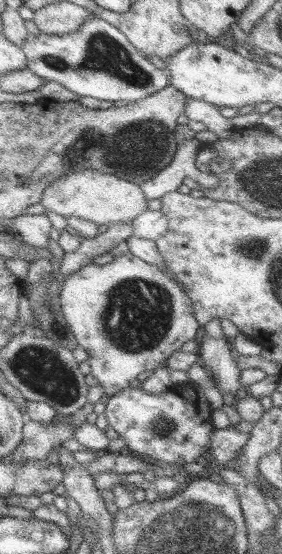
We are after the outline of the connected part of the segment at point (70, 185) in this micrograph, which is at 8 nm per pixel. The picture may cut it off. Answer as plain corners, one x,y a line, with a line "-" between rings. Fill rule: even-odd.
92,168
59,176
45,188
38,203
43,206
45,212
49,211
64,218
73,216
97,226
130,223
134,217
147,209
147,202
143,199
138,185

